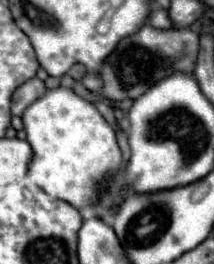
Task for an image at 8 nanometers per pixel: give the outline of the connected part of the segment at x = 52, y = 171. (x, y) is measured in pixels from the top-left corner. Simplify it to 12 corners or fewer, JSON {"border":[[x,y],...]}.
{"border":[[48,89],[22,123],[30,181],[94,205],[122,165],[116,133],[72,89]]}

